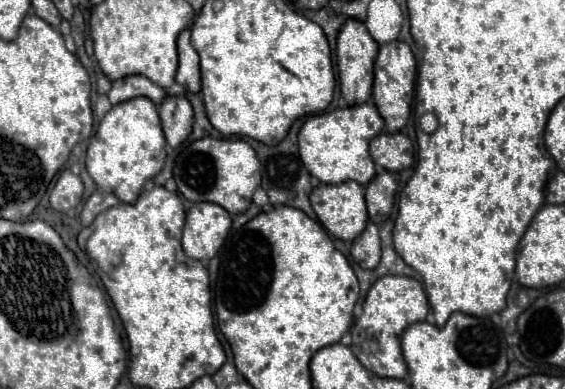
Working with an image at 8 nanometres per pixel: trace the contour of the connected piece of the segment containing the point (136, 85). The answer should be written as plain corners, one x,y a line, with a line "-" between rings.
129,75
129,77
113,81
113,87
111,87
111,91
109,91
107,97
109,97
109,101
113,105
129,101
133,97
147,97
155,105
159,105
167,97
167,91
163,87
155,85
153,81
149,81
143,75

